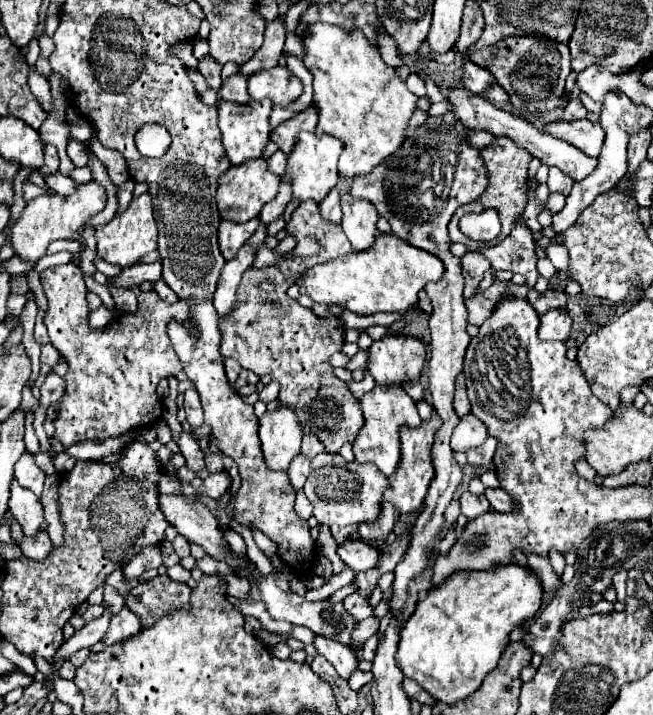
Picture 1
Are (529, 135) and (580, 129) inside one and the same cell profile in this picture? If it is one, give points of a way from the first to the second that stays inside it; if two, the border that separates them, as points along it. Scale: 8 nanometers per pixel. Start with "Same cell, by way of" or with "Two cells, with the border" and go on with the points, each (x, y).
Two cells, with the border (543, 130), (547, 134), (559, 138), (559, 140), (572, 144), (575, 148), (582, 150), (587, 156), (598, 159)

